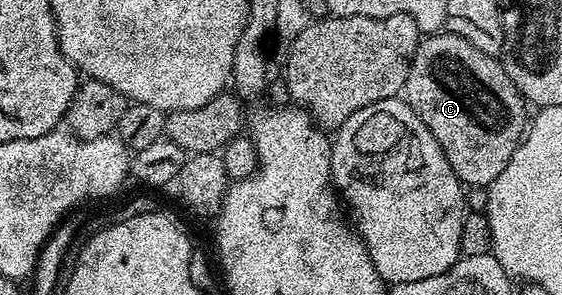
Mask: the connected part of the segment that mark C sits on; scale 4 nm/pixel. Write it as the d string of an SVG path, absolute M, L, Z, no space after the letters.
M450 32L432 34L420 41L409 68L405 101L421 124L429 128L441 152L445 152L449 168L467 188L486 188L501 176L529 122L525 99L509 80L502 61L494 54L481 52L469 38Z

